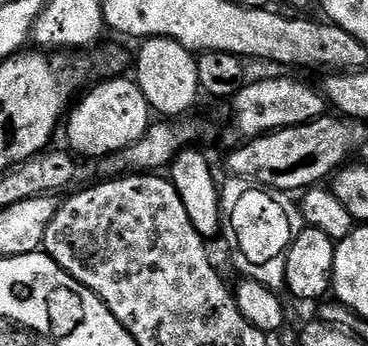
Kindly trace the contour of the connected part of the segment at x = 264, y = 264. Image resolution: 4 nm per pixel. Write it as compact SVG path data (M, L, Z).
M229 179L223 185L221 208L227 211L227 233L233 248L233 261L242 278L263 283L274 291L285 289L287 253L295 236L293 225L300 226L300 208L290 194L279 189L267 189L248 179Z

